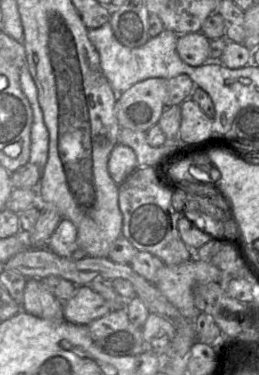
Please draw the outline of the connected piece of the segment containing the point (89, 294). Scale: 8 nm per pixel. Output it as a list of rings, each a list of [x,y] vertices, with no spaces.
[[[89,285],[77,286],[74,295],[63,302],[64,319],[73,324],[88,325],[111,310],[107,301]]]

